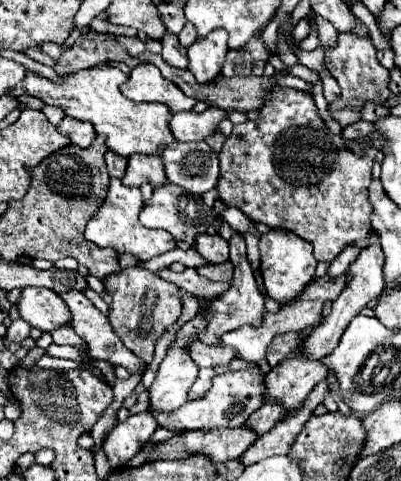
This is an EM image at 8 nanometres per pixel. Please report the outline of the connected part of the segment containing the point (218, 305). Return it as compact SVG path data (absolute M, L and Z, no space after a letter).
M234 233L232 239L230 239L230 261L234 265L234 283L222 297L216 297L206 311L208 327L200 335L200 341L206 343L206 345L220 345L218 339L222 339L222 335L226 331L234 331L234 329L244 327L244 325L258 327L262 323L264 315L266 315L264 299L262 299L262 293L256 287L254 271L250 269L250 263L246 259L246 243L244 243L244 237L240 233Z

